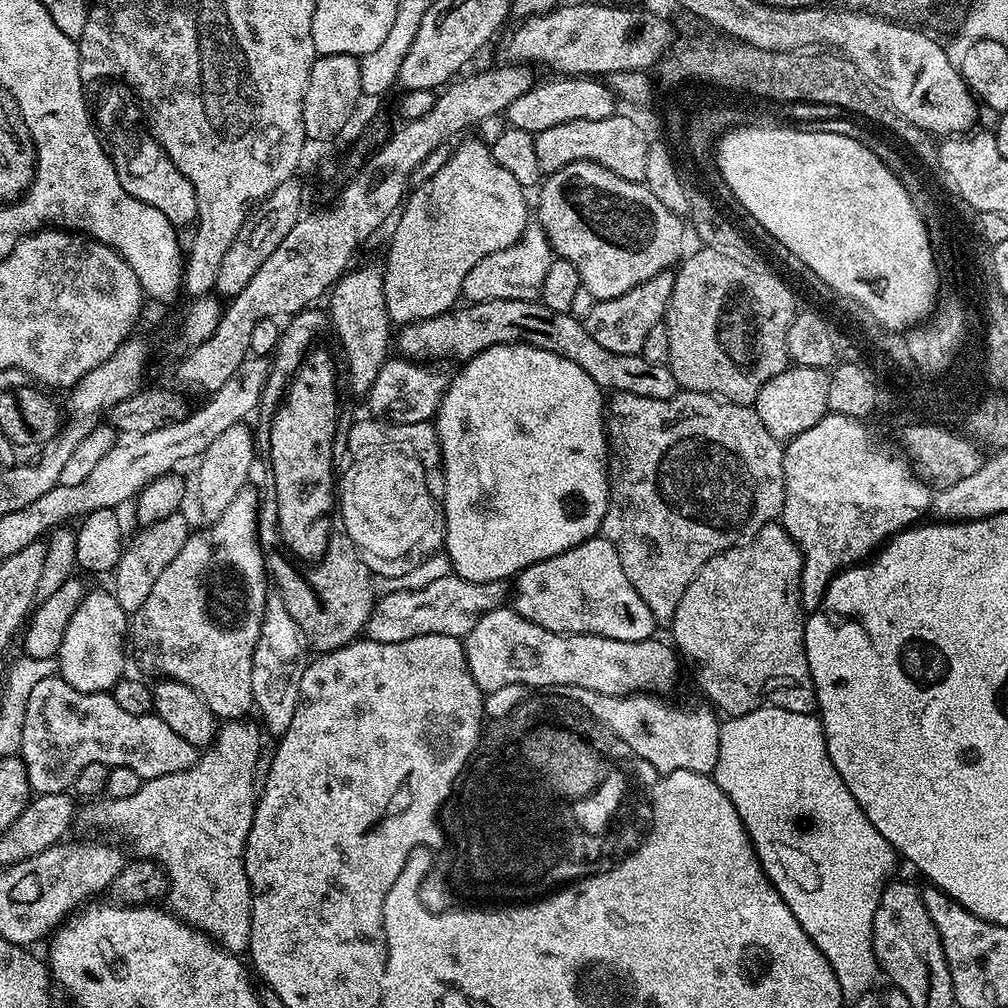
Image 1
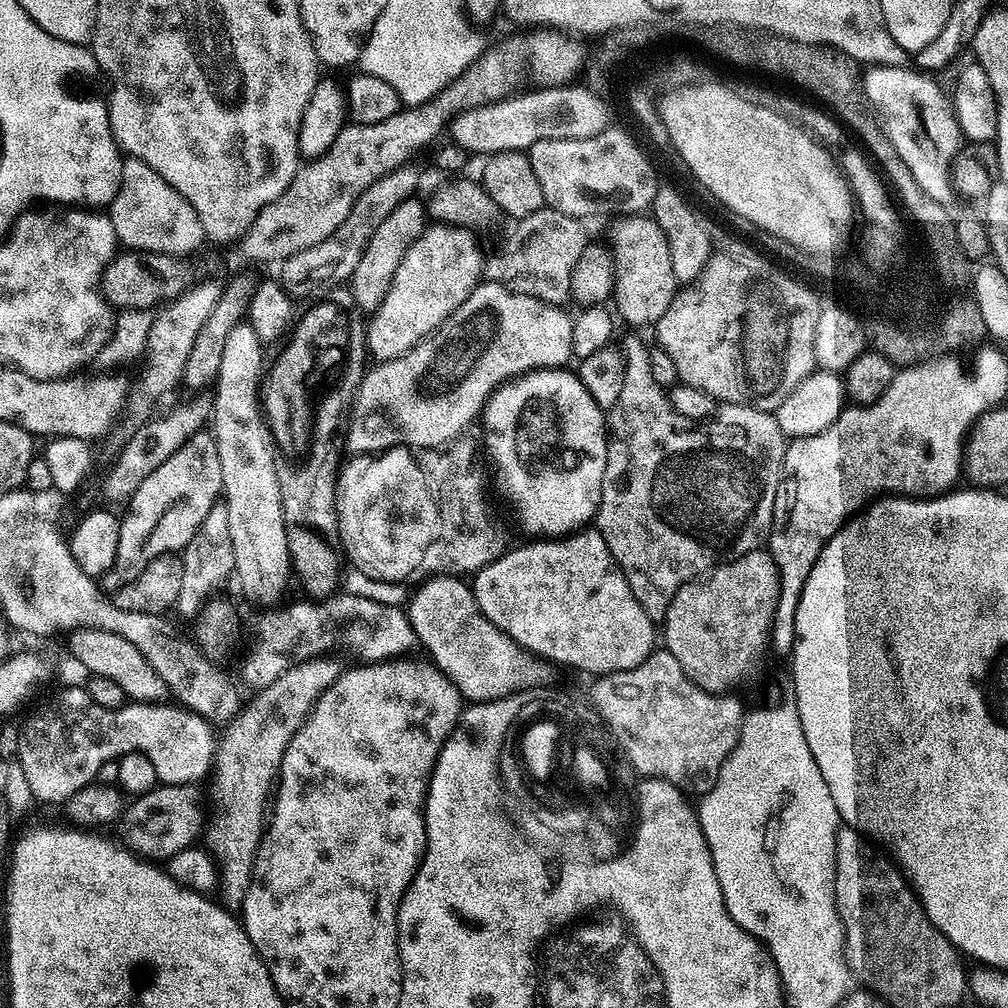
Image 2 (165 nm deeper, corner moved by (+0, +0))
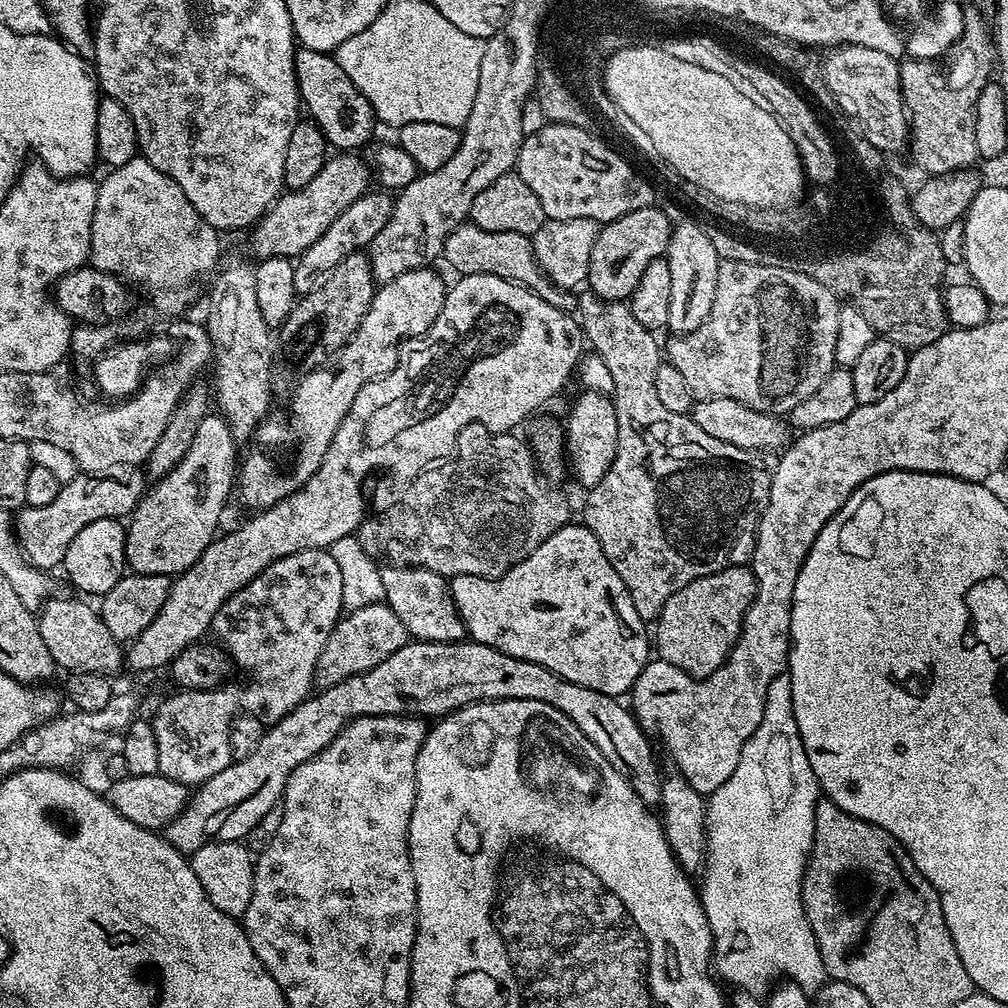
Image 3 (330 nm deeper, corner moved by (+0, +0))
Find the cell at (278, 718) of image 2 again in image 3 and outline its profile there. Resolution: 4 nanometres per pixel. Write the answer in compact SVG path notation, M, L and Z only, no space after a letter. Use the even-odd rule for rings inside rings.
M386 602L372 604L354 609L341 615L332 633L326 638L326 646L318 658L316 667L317 689L333 688L338 682L346 682L354 674L362 674L378 662L386 662L390 654L402 650L410 642L406 626L402 626L402 618L394 614L394 610Z

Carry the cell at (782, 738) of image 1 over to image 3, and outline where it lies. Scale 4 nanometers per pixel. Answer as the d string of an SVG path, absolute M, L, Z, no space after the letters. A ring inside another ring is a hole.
M787 674L768 680L766 684L766 706L762 714L762 722L758 730L746 742L742 750L742 758L738 758L738 770L726 778L726 782L715 785L711 789L712 797L706 800L704 814L704 839L706 841L706 859L702 865L704 872L704 888L699 889L698 895L704 906L704 913L708 916L708 925L712 927L714 941L714 968L721 972L728 980L733 980L737 989L747 992L751 997L763 1001L770 993L774 982L787 978L791 983L797 984L805 990L819 990L824 987L829 979L829 974L824 969L822 954L818 950L818 942L814 938L814 930L808 921L804 909L804 871L808 865L808 857L812 855L814 842L814 818L816 817L816 804L822 798L820 783L816 781L814 770L810 766L810 758L806 758L806 750L802 746L802 738L798 734L798 722L794 718L794 698L792 697L792 679Z

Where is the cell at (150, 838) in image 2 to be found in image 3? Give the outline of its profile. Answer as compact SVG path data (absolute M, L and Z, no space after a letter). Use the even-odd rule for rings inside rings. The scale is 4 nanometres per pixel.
M471 638L453 640L452 643L434 642L433 640L413 639L402 650L390 654L386 662L378 662L370 670L362 674L354 674L346 678L346 682L338 682L338 686L325 688L309 695L290 714L286 714L265 731L262 742L244 760L233 760L226 770L214 774L205 784L199 785L189 795L188 805L168 824L166 838L178 851L185 854L196 852L206 846L211 840L243 841L250 830L258 826L275 803L281 802L284 787L290 774L302 762L314 758L323 748L330 746L334 738L344 729L345 724L356 720L359 716L419 716L421 718L443 718L450 712L465 708L467 704L483 704L490 700L530 700L533 705L549 704L557 708L559 715L565 721L571 722L576 731L587 743L598 746L600 754L628 779L628 783L637 797L649 806L659 805L662 771L656 765L656 756L648 745L646 735L635 716L627 707L620 705L621 701L614 696L607 696L598 690L590 690L586 686L578 686L574 682L566 682L558 674L546 670L546 666L538 666L538 662L526 662L522 658L514 658L510 654L502 654L502 650L494 650L490 646L480 644Z

